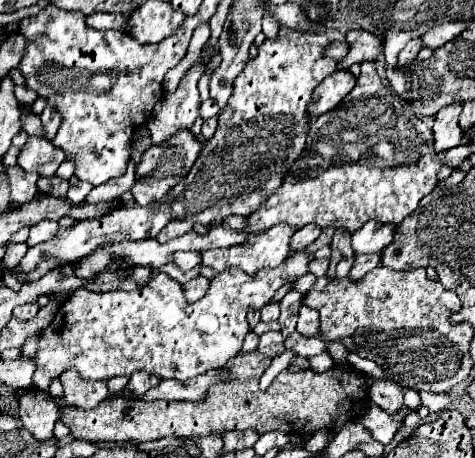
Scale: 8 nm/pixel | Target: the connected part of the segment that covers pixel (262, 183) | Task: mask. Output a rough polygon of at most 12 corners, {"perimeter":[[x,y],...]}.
{"perimeter":[[280,27],[218,131],[158,207],[76,221],[30,247],[68,263],[174,219],[250,215],[304,151],[324,35]]}

